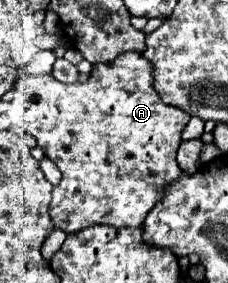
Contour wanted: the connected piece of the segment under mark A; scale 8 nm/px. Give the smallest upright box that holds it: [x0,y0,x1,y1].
[16,52,190,232]

